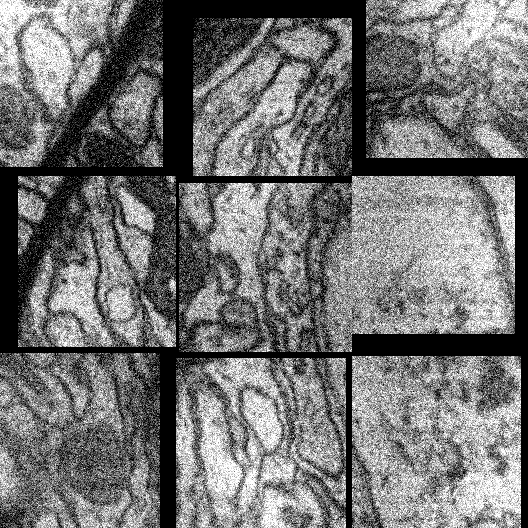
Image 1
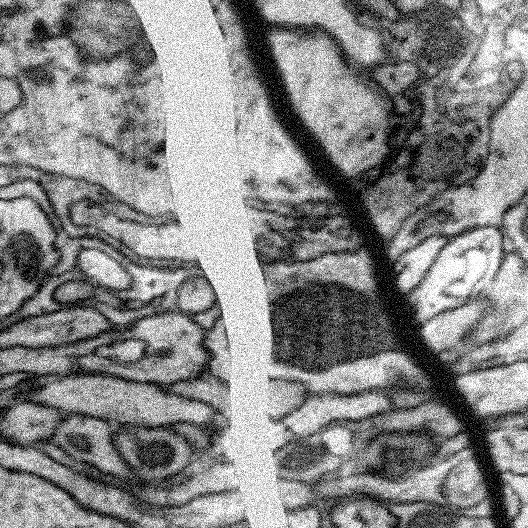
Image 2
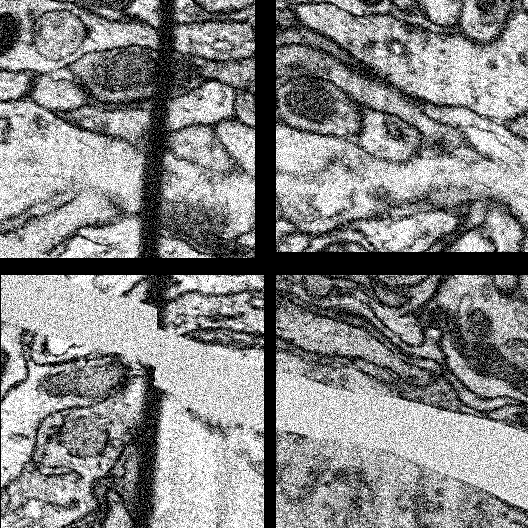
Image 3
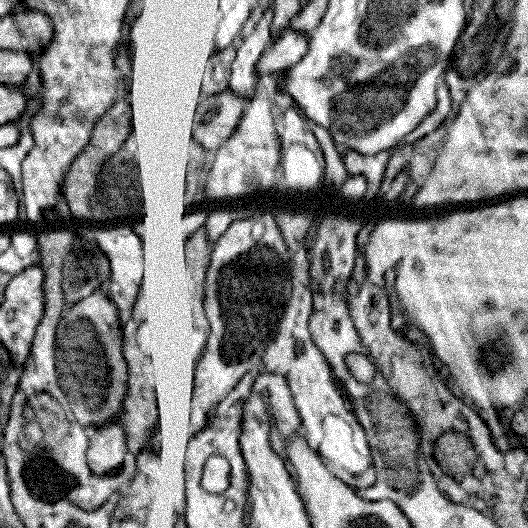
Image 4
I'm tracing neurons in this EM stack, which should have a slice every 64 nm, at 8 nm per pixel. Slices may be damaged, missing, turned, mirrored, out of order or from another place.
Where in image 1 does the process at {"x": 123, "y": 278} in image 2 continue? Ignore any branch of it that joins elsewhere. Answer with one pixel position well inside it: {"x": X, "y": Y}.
{"x": 257, "y": 410}

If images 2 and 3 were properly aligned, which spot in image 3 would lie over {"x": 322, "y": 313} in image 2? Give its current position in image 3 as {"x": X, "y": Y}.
{"x": 194, "y": 217}

